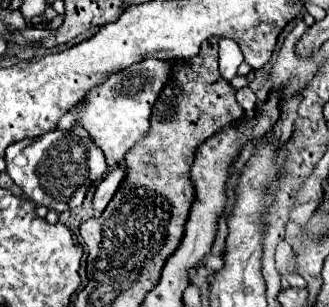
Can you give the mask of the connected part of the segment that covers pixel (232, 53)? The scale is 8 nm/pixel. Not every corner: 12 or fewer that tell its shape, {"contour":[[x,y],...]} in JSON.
{"contour":[[225,40],[225,73],[231,81],[244,57],[234,40]]}

